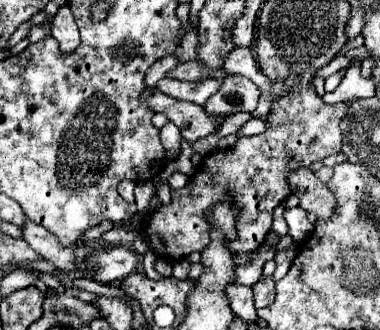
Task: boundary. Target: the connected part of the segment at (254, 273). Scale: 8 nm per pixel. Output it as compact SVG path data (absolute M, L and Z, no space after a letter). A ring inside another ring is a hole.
M262 244L262 246L258 248L258 252L260 252L260 256L254 258L252 262L248 262L248 264L238 264L238 266L236 266L236 272L234 272L236 284L254 286L254 284L260 280L264 262L274 258L274 248L264 248L264 244Z

